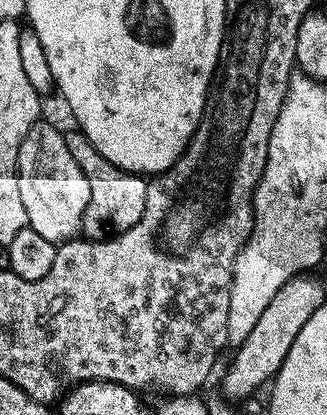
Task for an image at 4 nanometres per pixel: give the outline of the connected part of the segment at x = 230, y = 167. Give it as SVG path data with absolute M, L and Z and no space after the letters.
M220 43L219 61L217 62L216 79L209 89L209 99L205 102L205 116L193 139L185 147L183 154L177 158L167 171L154 175L148 180L147 201L143 209L143 217L131 229L100 241L90 241L77 237L68 246L58 246L55 261L51 269L47 269L47 277L39 277L39 281L31 281L33 285L33 359L57 359L61 363L61 371L65 375L73 375L73 385L103 381L118 383L124 387L132 387L138 393L144 391L166 391L166 396L193 395L209 379L221 350L227 347L227 309L231 301L231 281L237 254L243 249L253 229L253 194L261 181L264 167L267 165L268 142L271 129L275 125L279 105L284 95L278 90L281 83L267 83L263 73L269 73L265 67L269 47L225 47Z

